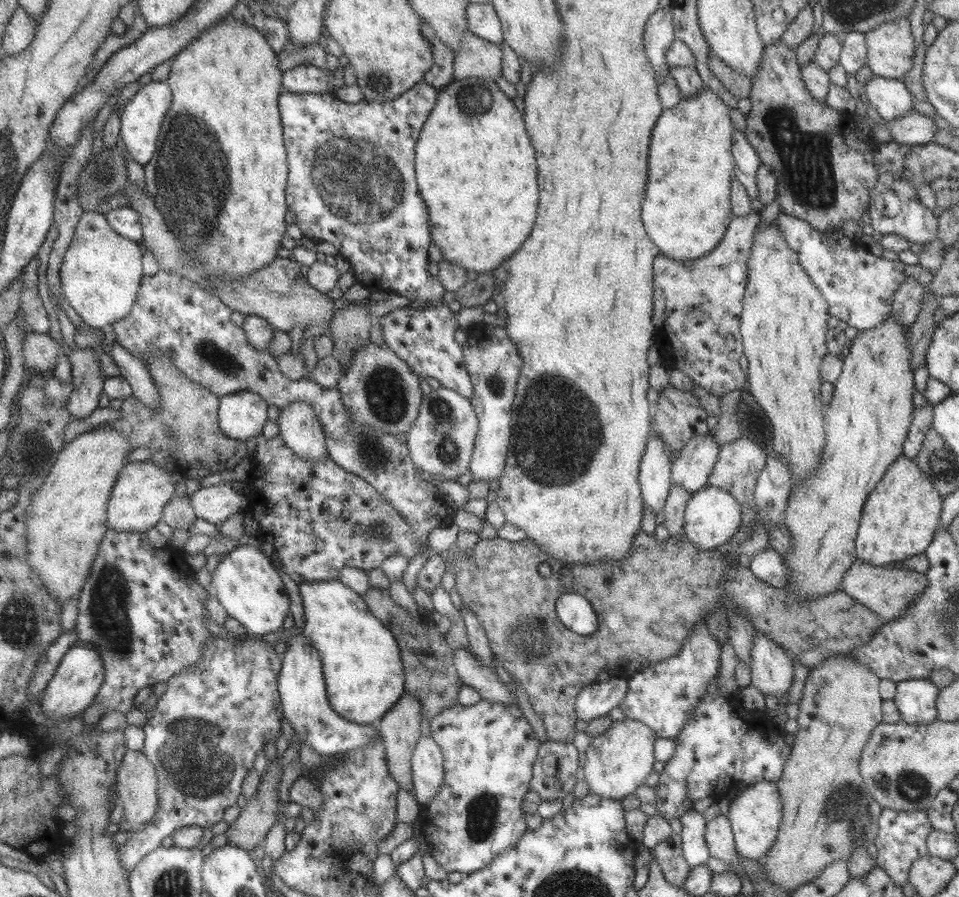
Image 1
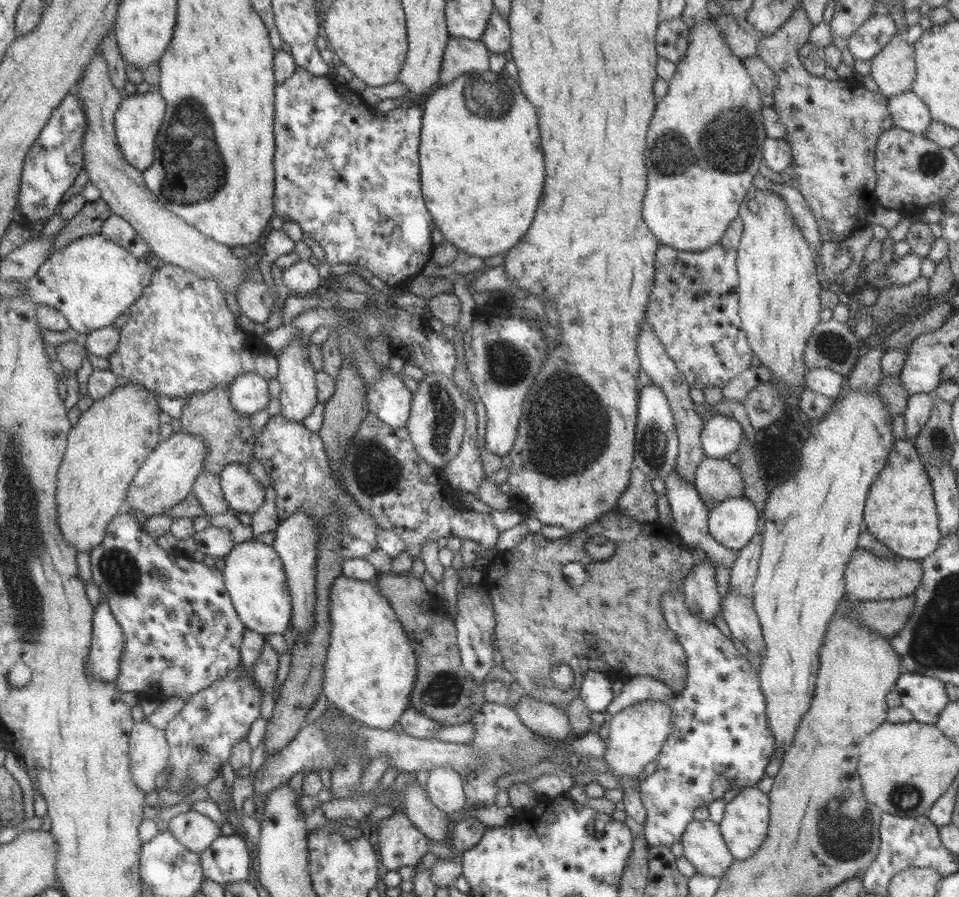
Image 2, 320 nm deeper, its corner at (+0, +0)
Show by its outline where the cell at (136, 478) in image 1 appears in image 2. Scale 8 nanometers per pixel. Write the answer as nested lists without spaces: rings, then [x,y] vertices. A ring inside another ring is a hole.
[[[183,430],[172,433],[166,440],[161,439],[134,474],[124,498],[123,510],[130,514],[139,510],[145,517],[167,513],[192,492],[193,483],[202,471],[206,450],[208,446],[201,438]]]

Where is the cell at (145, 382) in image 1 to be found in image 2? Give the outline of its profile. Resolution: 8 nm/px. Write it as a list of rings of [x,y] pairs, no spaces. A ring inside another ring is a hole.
[[[202,468],[193,483],[193,496],[198,500],[204,512],[203,514],[206,514],[206,516],[215,516],[216,514],[225,514],[231,511],[223,498],[218,478],[219,475],[206,472]]]

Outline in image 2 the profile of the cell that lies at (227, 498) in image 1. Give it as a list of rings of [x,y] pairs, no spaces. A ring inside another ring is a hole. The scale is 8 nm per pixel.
[[[225,465],[218,479],[223,498],[231,511],[252,514],[263,504],[265,486],[249,472],[246,465]]]

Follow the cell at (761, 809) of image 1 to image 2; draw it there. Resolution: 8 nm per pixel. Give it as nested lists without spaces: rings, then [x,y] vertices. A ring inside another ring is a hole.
[[[755,786],[741,789],[739,794],[725,804],[723,819],[718,829],[734,861],[743,861],[753,856],[766,839],[769,822],[768,794],[760,792]]]

